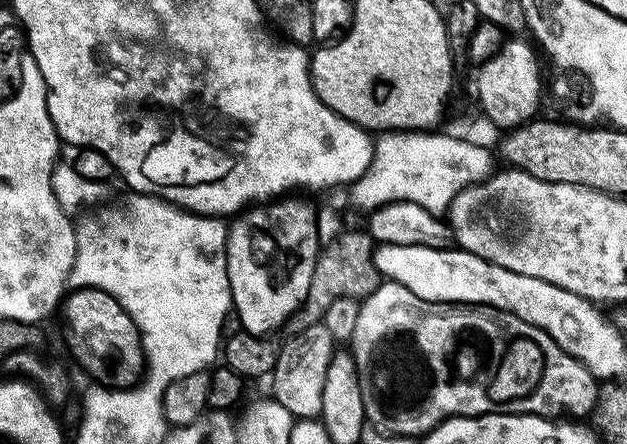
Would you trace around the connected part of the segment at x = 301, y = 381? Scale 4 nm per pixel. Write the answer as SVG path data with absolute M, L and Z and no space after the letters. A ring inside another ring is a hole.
M316 322L300 327L299 333L284 346L278 349L271 388L273 399L285 406L289 414L300 420L314 420L321 413L321 394L325 394L325 373L329 362L335 357L337 345L335 336L326 328L326 323Z

